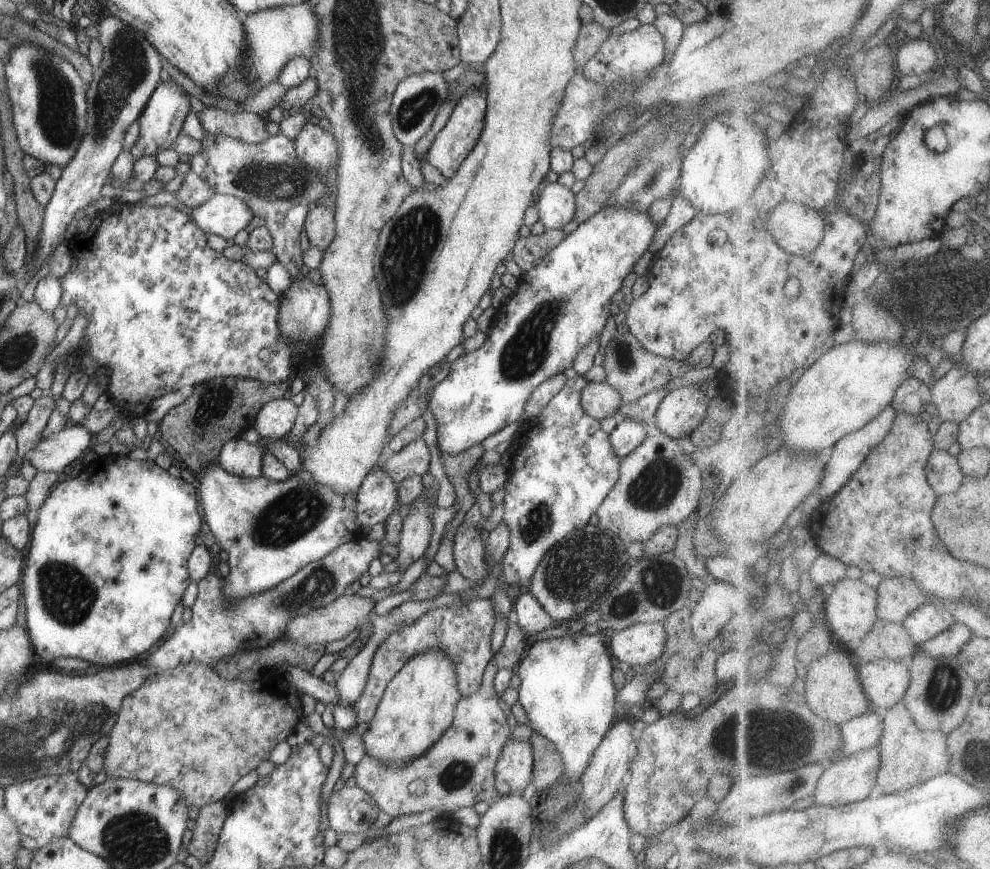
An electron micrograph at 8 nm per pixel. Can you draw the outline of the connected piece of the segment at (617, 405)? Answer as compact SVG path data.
M589 382L582 390L580 400L586 414L599 421L609 416L617 417L622 404L620 393L606 382Z

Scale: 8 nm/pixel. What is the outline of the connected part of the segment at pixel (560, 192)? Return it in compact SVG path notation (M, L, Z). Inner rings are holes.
M557 182L547 184L537 203L540 222L547 229L562 229L575 218L575 194Z

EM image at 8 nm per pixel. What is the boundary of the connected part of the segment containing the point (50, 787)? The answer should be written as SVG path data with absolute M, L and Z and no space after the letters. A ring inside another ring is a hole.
M77 771L63 775L44 775L20 781L5 787L3 801L12 822L17 824L20 834L37 840L43 847L51 840L68 837L78 807L86 798L88 789L78 781Z

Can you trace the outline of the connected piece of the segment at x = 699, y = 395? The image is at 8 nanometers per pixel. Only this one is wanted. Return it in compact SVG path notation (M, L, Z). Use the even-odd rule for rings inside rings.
M687 382L662 399L654 416L655 426L676 441L690 436L703 423L707 403L708 395L701 391L697 382Z

